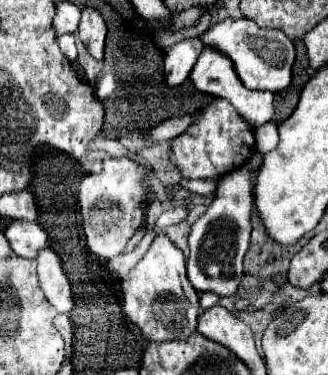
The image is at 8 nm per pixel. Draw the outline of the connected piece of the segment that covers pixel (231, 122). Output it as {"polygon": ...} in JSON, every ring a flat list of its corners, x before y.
{"polygon":[[213,98,203,112,193,116,193,124,171,140,169,158,187,180,215,180,241,168,255,152,255,130,237,110,221,98]]}

